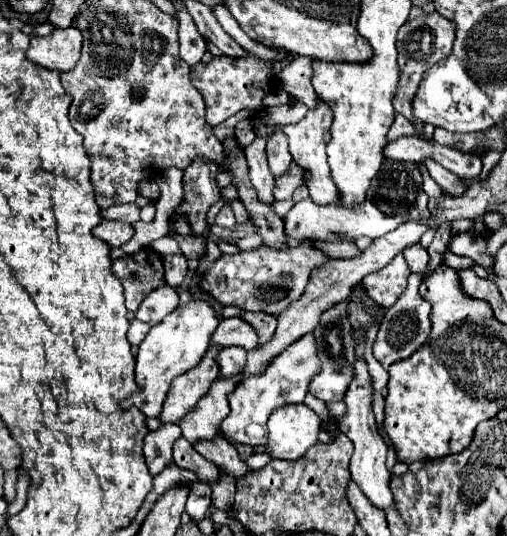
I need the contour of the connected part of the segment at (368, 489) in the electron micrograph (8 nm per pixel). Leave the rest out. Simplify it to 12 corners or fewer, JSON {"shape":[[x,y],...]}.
{"shape":[[355,357],[339,431],[355,445],[351,479],[379,509],[393,505],[387,445],[373,419],[373,381]]}

